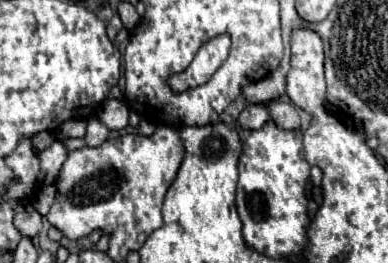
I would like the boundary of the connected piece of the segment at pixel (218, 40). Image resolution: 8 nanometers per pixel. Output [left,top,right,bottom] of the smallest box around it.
[179,34,231,86]

